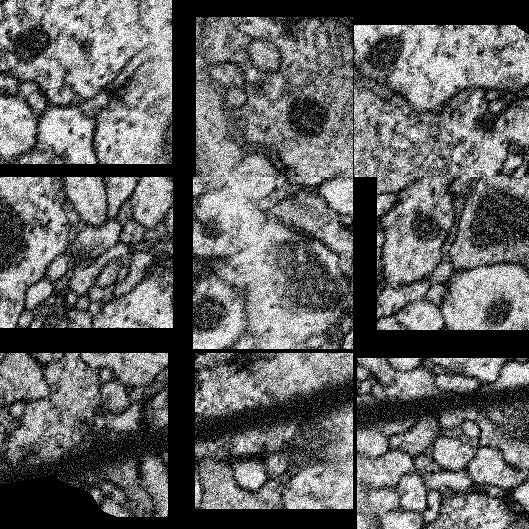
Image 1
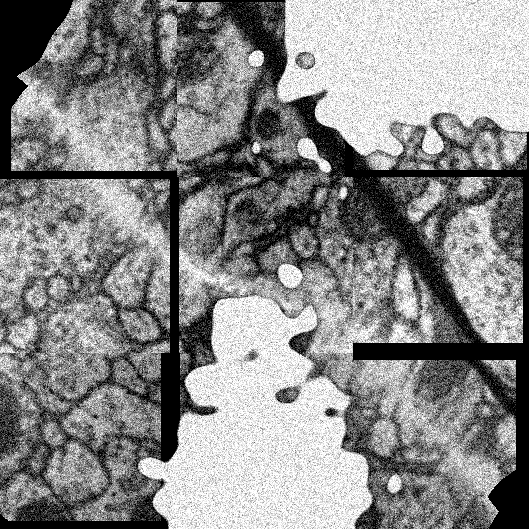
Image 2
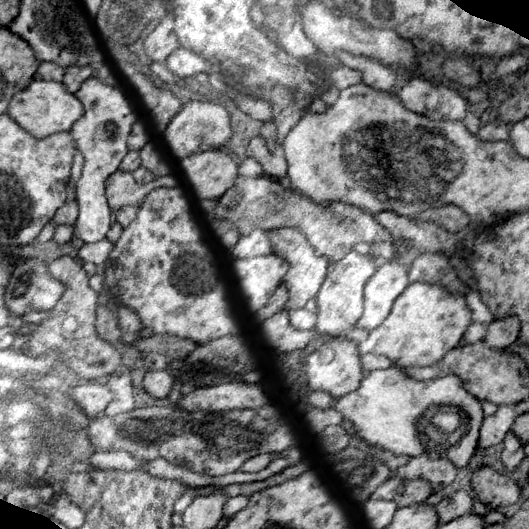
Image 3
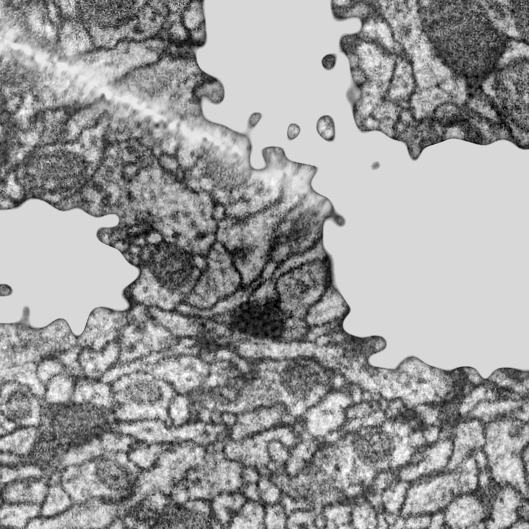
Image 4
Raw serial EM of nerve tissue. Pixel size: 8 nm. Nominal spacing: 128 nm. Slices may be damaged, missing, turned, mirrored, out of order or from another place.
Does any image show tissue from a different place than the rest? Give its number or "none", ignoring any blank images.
4

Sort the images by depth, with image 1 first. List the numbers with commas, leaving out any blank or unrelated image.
1, 2, 3

